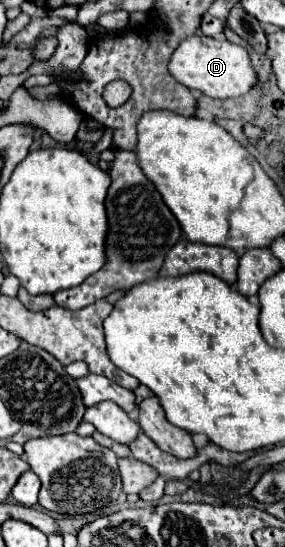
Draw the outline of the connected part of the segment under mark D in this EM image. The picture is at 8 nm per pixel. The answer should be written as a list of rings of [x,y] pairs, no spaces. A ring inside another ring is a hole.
[[[191,36],[189,40],[181,42],[181,46],[171,56],[169,72],[175,76],[177,82],[187,86],[189,90],[199,90],[205,96],[221,100],[243,96],[257,84],[257,72],[251,66],[245,48],[229,40],[207,36]]]

